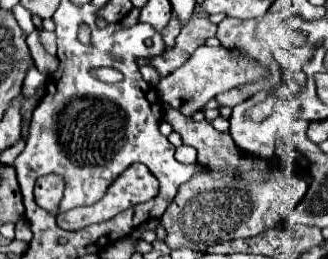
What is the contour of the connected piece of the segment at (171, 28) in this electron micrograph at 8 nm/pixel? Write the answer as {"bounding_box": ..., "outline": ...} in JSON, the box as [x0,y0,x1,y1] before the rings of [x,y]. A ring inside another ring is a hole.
{"bounding_box":[162,16,182,53],"outline":[[[173,16],[164,29],[164,33],[162,33],[162,39],[164,39],[164,45],[166,45],[166,47],[164,47],[164,53],[174,47],[174,43],[176,43],[174,39],[176,39],[177,35],[180,33],[182,27],[181,22]]]}

